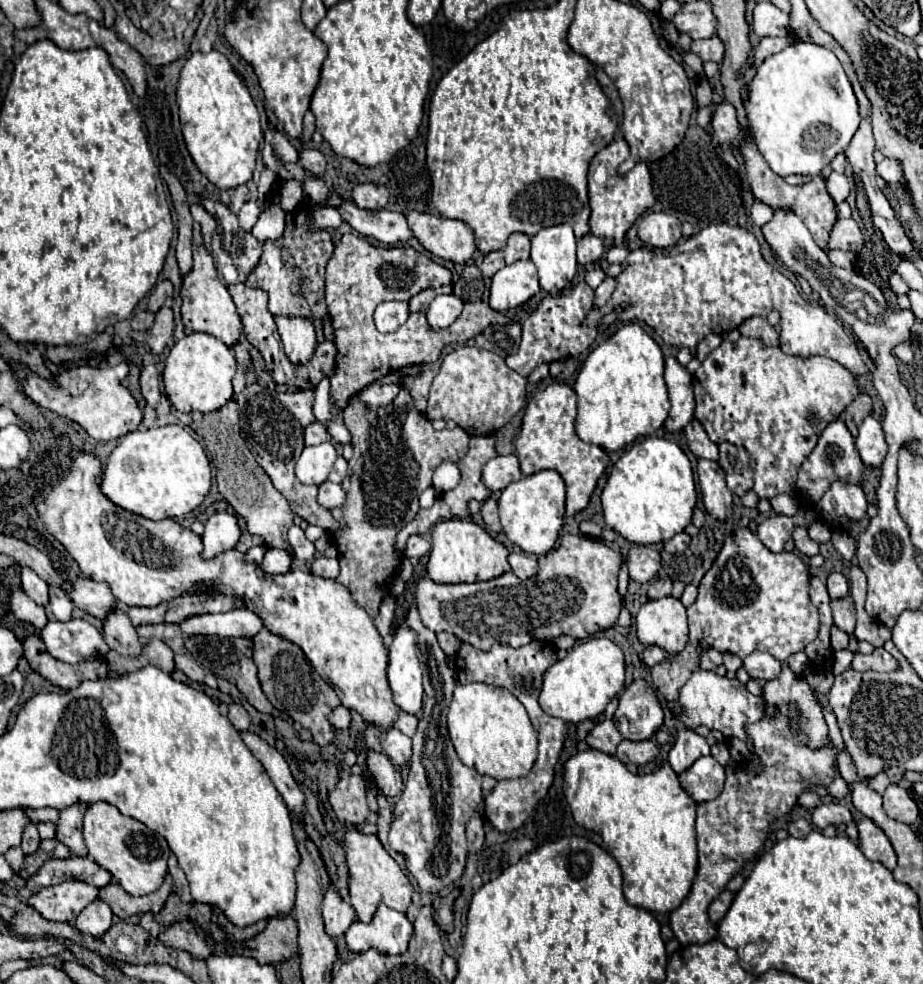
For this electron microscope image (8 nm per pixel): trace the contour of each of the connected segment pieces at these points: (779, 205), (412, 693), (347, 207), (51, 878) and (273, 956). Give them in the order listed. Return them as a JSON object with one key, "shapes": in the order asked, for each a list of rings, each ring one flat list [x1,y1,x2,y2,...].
{"shapes":[[[742,142,742,156,746,162,746,178,752,186,754,198,764,202,766,206,770,206,772,210,790,210,794,214,798,214,798,218,802,218,802,222,806,224,806,228,810,230,812,238,816,244,826,244,830,238,830,230,836,222,836,206,834,200,830,198,830,194,826,192,826,184,822,176,814,176,808,184,800,184,800,186,790,186,784,182,782,176,774,174,768,166,768,162,762,158,762,154,758,152,756,144,746,144]],[[400,626,394,632,388,662,388,682,394,696,394,704,410,716,422,710,422,668,414,652,416,634,408,626]],[[344,202,340,208,344,220,362,236,374,238,382,244,406,242,412,238,412,232,406,224,404,214,392,210,362,210,354,202]],[[70,856,66,860,58,860,58,858,46,860,42,868,27,880,26,886,31,893,36,893,46,886,60,884,64,880,82,880,86,884,102,888,110,882,110,878,112,878,110,872,100,868,94,860]],[[278,914,258,936,246,940,246,954,260,964,278,964,298,952,298,926,290,914]]]}

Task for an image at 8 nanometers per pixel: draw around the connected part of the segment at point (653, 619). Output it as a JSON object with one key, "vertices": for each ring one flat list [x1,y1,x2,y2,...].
{"vertices":[[674,598,648,600,636,616,638,640,644,646,660,646,666,652,680,652,688,642,688,622,684,604]]}

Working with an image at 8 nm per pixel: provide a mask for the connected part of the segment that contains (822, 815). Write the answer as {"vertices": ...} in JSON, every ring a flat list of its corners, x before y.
{"vertices":[[832,802,832,804,822,804,822,806,818,806,818,808,812,812,812,824,814,824,816,828,820,828,820,830,826,828,826,826,830,826,830,824,838,826,838,824,848,824,848,822,852,822,850,810,844,808,842,804,836,804,836,802]]}

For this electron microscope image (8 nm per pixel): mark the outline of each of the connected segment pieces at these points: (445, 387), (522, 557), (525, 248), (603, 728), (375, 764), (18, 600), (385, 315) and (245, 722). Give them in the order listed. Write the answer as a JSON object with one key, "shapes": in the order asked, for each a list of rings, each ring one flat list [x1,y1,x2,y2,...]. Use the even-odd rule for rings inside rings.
{"shapes":[[[460,346,444,358,440,372,432,382,426,418,454,420,470,436,488,436,510,422,524,402,526,378,510,370,502,356,476,346]],[[512,552,508,556,508,562,512,566,512,572,518,578,522,578,522,580,532,578,538,572,538,560,536,560,536,556,528,556,524,552]],[[520,232,512,234,504,248,504,256,506,256,506,264,530,258,530,236,520,234]],[[604,720,600,724,596,724,590,734,586,736,586,744,590,748,596,748,600,752,606,752,606,754,616,754,616,748,618,748,618,742,622,742,622,736,620,732,616,730,614,722,612,720]],[[368,752,368,770,374,774,374,780,376,780,378,788,386,796,394,798,402,792,402,776,400,776,398,768,390,762,388,756]],[[18,586,12,590,10,594,10,610,12,614,22,620,22,622,30,622,34,628,44,628,48,618,42,606,38,606,32,598,28,598,28,594]],[[382,302,376,308,374,320,380,332,394,332,408,320,408,316,410,316,408,302]],[[238,702,230,704,230,712,228,712,228,720,236,730,248,730,250,728,250,716,246,712,246,708]]]}

